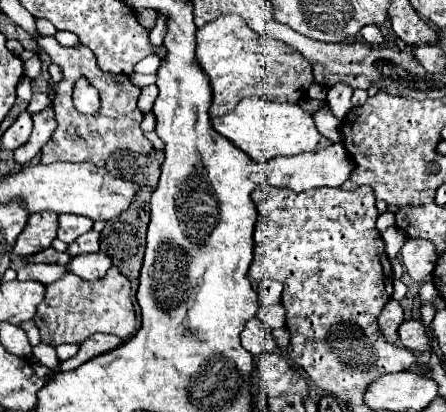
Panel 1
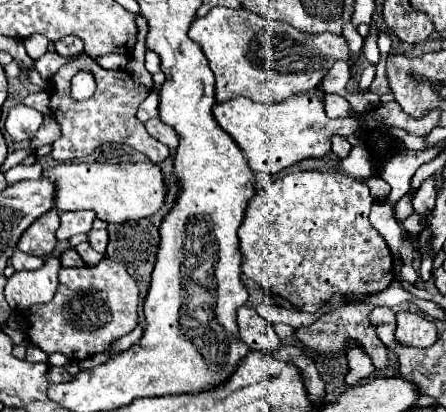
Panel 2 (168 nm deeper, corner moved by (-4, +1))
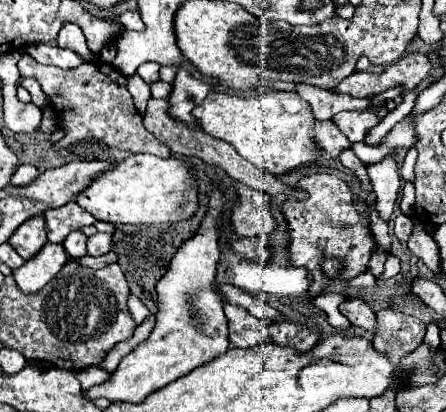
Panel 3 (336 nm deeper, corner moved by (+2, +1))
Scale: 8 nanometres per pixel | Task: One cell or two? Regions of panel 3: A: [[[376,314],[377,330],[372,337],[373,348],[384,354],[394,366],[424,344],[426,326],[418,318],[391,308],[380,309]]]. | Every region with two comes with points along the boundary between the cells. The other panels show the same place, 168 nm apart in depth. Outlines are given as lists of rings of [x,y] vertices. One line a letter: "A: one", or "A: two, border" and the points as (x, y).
A: one

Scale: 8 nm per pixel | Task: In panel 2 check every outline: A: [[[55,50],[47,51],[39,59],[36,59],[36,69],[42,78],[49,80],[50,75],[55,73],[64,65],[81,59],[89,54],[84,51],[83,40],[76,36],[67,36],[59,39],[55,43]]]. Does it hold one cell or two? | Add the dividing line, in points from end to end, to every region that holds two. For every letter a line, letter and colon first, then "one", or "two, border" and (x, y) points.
A: two, border (54, 51), (56, 50), (64, 55), (83, 51)

